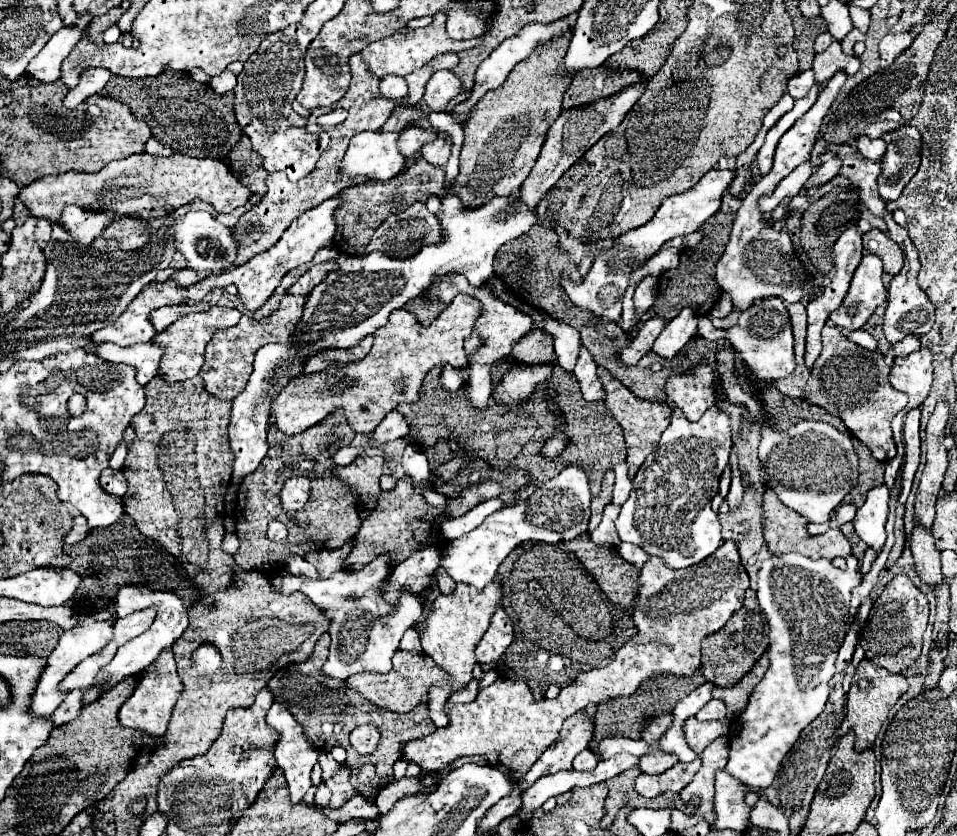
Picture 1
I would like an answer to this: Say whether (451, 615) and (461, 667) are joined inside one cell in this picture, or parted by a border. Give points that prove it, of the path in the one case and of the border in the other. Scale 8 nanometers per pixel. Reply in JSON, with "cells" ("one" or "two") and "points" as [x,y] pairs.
{"cells":"one","points":[[449,642]]}

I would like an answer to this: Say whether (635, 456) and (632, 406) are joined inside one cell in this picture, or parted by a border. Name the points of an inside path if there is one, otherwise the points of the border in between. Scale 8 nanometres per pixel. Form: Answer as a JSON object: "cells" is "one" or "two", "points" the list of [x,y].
{"cells":"one","points":[[642,451]]}

